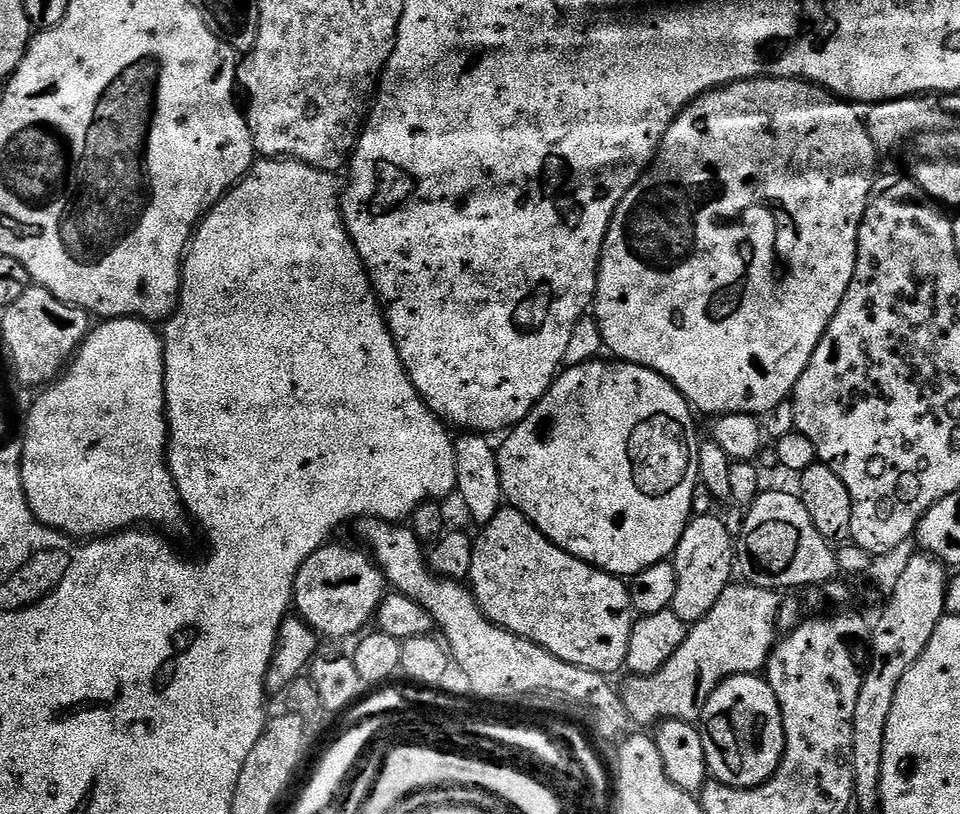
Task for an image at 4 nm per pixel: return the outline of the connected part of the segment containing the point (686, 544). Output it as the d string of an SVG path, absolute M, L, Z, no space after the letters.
M716 514L692 516L684 527L682 538L674 553L674 563L678 578L677 589L674 590L674 602L671 611L682 618L689 626L697 624L710 610L714 610L714 602L734 580L734 536L716 517Z

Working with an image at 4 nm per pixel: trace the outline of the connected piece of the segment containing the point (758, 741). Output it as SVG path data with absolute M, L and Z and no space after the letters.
M749 674L722 680L702 710L698 729L705 747L707 771L729 789L757 788L778 770L784 754L784 713L767 679Z

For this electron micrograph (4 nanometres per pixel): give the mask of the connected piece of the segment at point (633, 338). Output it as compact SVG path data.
M779 78L740 80L736 84L725 84L724 87L715 88L713 92L706 92L704 95L698 97L697 100L689 102L676 115L675 120L672 121L671 126L666 130L666 134L660 143L660 148L656 151L656 156L652 159L652 164L644 171L642 178L638 178L638 182L634 182L634 186L628 191L626 198L622 198L622 202L618 202L618 206L614 210L614 218L606 230L606 238L604 239L602 254L600 255L600 269L598 270L596 298L594 301L594 317L601 330L603 347L608 352L609 350L612 351L609 353L615 359L623 360L630 364L637 364L643 368L649 368L665 376L684 395L685 400L688 401L689 405L697 413L705 412L708 418L729 416L730 414L738 414L739 412L763 414L771 410L774 406L781 404L782 401L789 399L792 389L796 387L798 378L802 378L802 374L806 370L806 366L810 362L810 358L814 354L814 350L818 346L822 334L830 326L830 322L834 318L838 306L842 306L842 298L854 278L858 230L860 229L862 218L866 214L868 199L874 194L872 179L876 176L876 159L878 159L878 153L874 142L870 138L861 113L859 116L855 110L857 111L849 101L841 100L833 96L831 92L817 85L809 84L806 80L781 80Z

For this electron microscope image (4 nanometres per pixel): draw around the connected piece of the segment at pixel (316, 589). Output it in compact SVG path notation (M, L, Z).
M329 542L306 558L296 575L292 594L297 605L308 604L306 623L318 637L344 640L351 632L359 633L369 627L367 624L375 617L385 598L386 581L371 555L356 548L347 548L344 544Z

